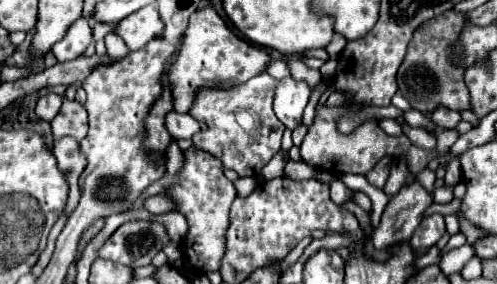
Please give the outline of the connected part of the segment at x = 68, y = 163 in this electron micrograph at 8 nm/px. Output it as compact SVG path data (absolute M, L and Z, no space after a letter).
M61 137L55 141L55 147L53 147L53 153L59 161L59 169L67 171L67 181L69 181L69 201L67 201L67 217L71 217L71 211L75 211L75 203L79 203L79 175L85 171L87 167L87 159L85 155L79 151L79 143L75 139L67 139L67 137Z

